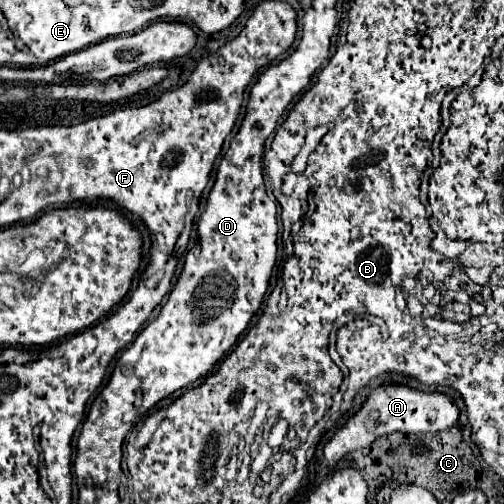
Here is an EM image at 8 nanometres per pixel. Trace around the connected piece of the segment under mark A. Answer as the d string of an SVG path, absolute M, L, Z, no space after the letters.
M385 383L381 387L371 389L369 397L361 405L361 409L349 417L341 429L335 431L335 435L325 443L325 457L331 467L335 467L339 461L347 457L349 451L355 451L359 447L371 445L375 439L389 435L393 431L403 433L435 433L445 431L447 427L453 427L459 419L459 409L453 403L453 397L441 391L421 391L409 385L401 383Z

